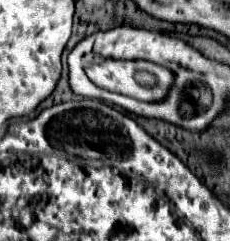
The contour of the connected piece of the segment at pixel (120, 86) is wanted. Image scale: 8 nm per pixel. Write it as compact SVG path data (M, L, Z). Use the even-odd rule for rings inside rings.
M103 61L101 65L89 67L87 77L103 89L137 97L141 101L163 99L169 91L169 85L173 83L173 73L167 67L151 61ZM137 71L153 73L157 77L157 83L153 87L143 87L135 79Z

